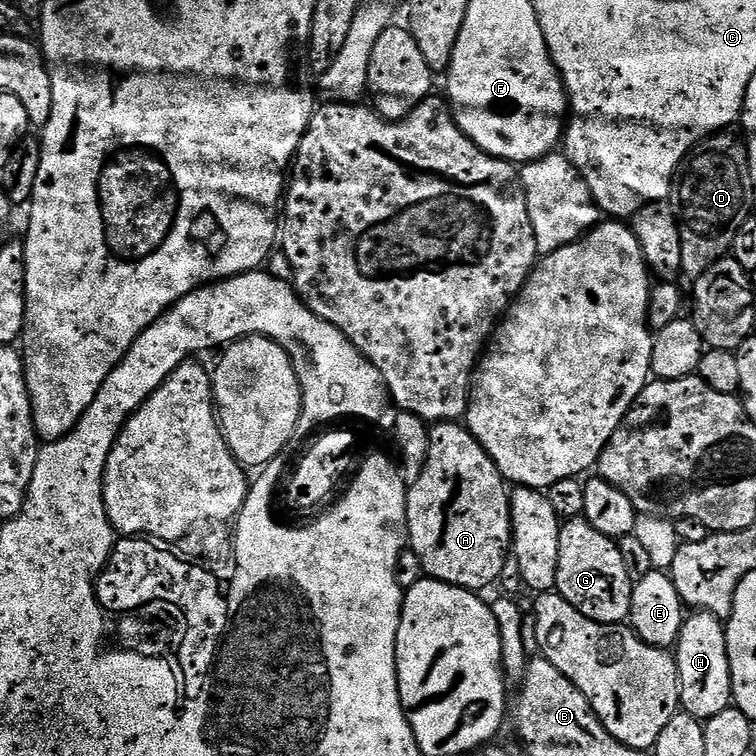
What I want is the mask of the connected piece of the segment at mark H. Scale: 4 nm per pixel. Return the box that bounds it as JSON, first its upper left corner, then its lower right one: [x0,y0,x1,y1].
[674,611,733,722]

